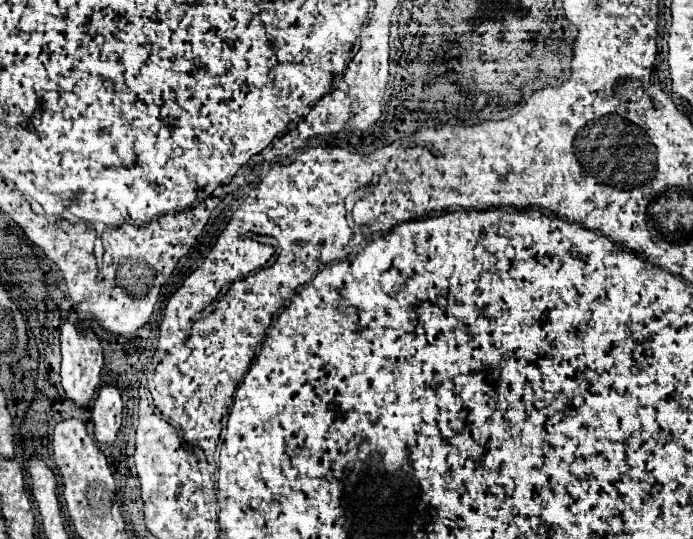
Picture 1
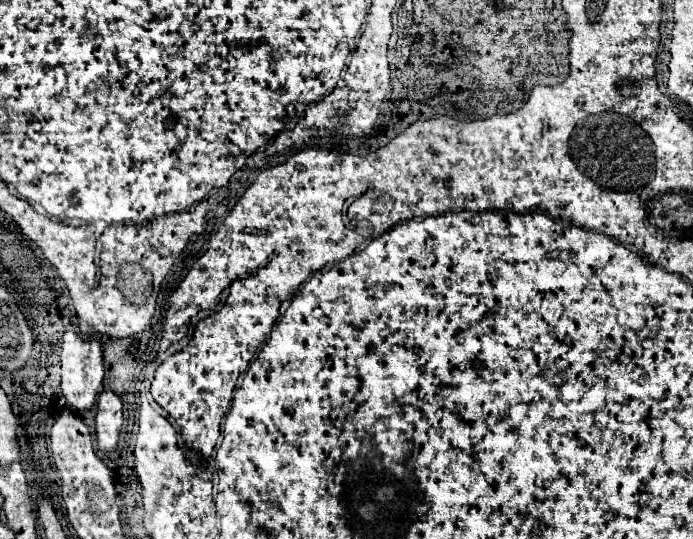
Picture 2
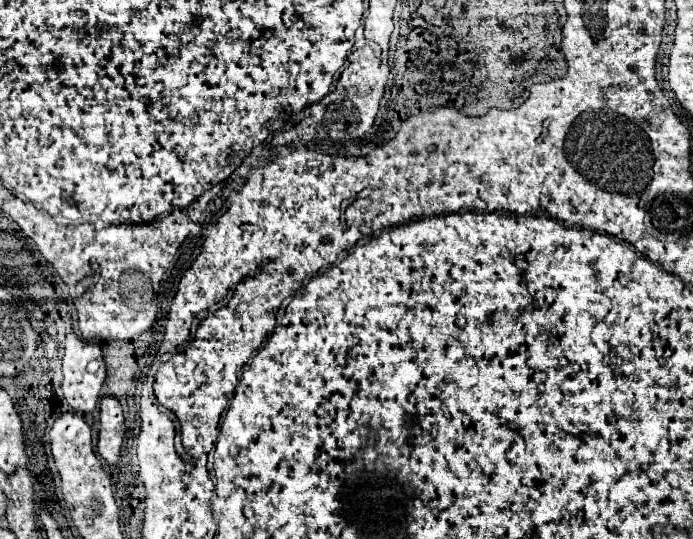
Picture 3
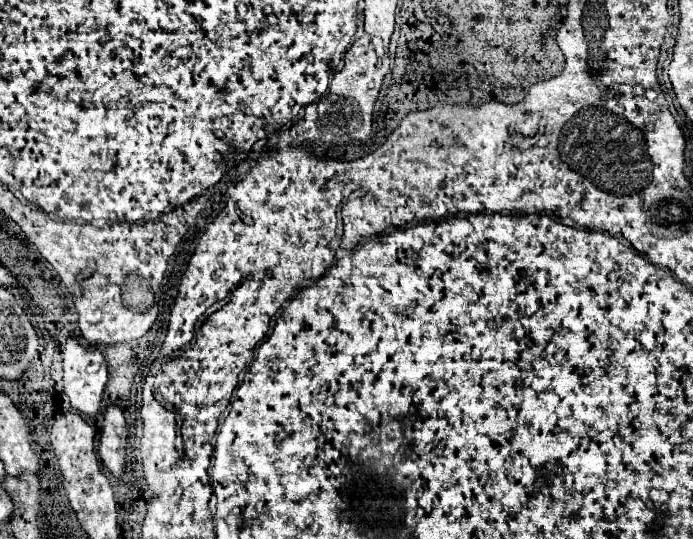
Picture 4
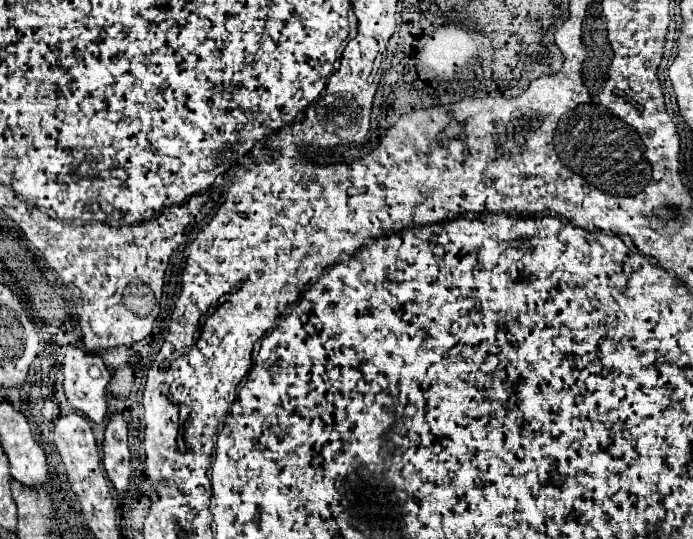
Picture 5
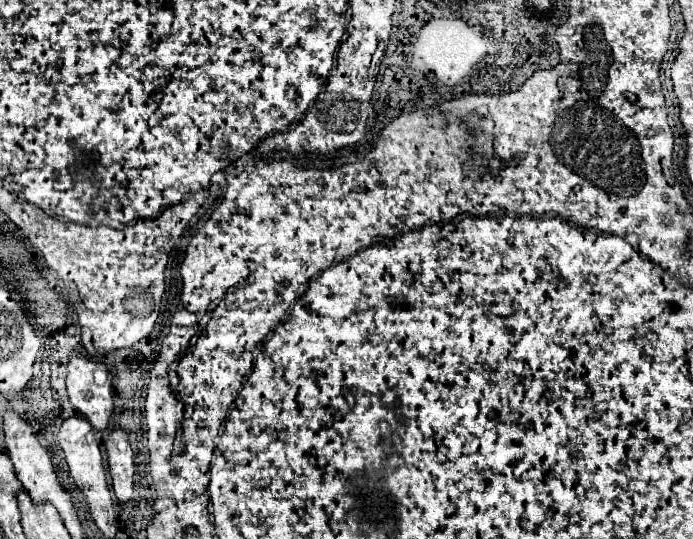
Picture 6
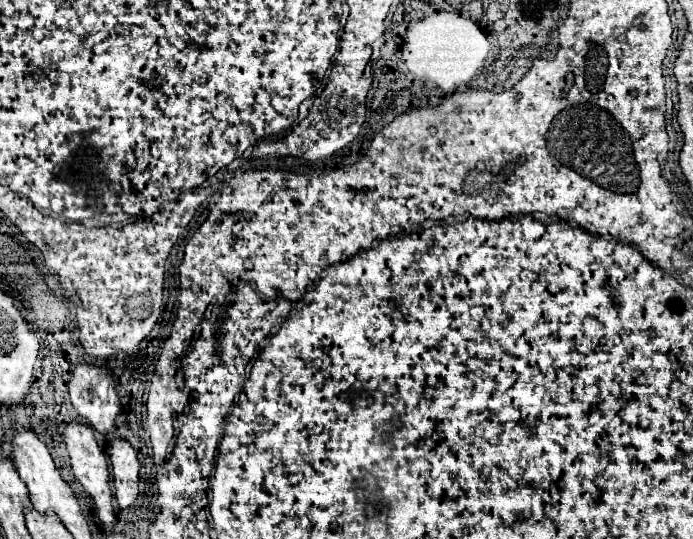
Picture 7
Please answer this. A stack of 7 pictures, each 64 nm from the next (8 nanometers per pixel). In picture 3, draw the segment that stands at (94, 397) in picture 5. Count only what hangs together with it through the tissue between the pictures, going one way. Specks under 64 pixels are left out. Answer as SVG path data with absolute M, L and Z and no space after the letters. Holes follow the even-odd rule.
M68 334L66 342L64 342L64 356L62 356L62 372L64 372L64 380L62 380L62 390L64 390L64 398L66 402L74 408L80 410L84 414L92 412L98 404L100 398L100 388L104 384L106 378L106 366L104 366L104 358L102 358L102 350L96 342L84 342L80 340L76 334Z

